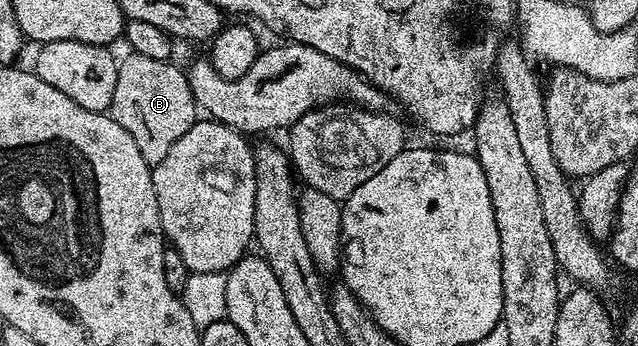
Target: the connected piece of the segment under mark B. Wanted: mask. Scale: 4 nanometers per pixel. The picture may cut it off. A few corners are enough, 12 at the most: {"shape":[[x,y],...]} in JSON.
{"shape":[[133,52],[110,115],[157,165],[197,121],[183,68]]}

